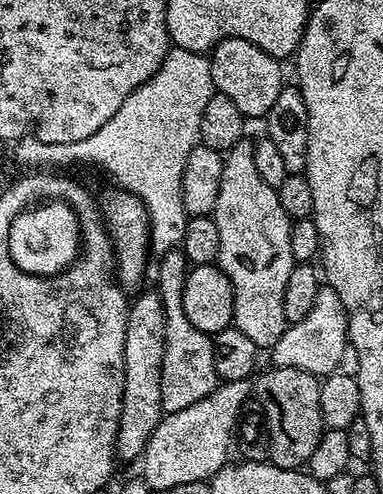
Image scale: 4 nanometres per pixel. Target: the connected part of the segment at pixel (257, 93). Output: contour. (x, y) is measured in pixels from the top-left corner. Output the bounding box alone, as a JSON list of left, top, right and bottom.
[208,38,286,119]

